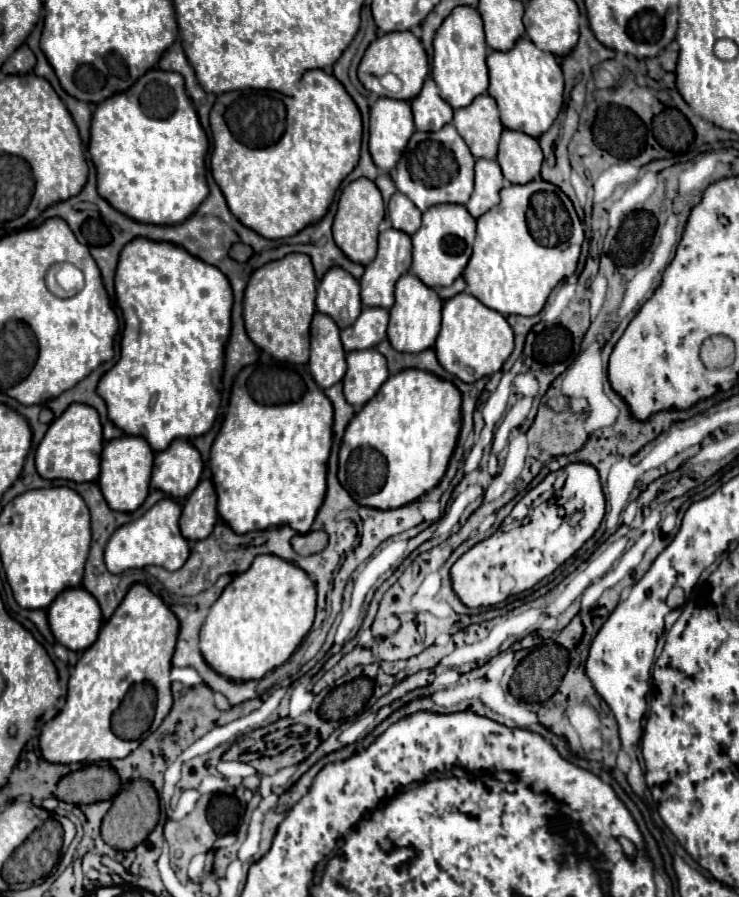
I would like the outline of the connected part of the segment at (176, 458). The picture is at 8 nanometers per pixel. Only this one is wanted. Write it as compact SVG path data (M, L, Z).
M176 439L166 451L156 453L150 487L176 499L186 499L196 489L202 469L204 463L198 449L186 439Z

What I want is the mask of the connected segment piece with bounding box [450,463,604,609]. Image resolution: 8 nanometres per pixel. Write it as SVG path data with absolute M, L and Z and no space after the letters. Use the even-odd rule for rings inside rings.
M570 463L564 467L564 473L566 481L556 497L532 507L532 501L540 493L553 489L559 471L549 473L538 487L528 491L496 529L496 533L476 543L452 565L452 589L466 607L490 607L510 595L532 589L538 581L554 573L566 559L570 559L596 533L604 517L604 493L598 473L590 463ZM574 515L580 515L578 523L572 521ZM522 557L524 563L520 563Z

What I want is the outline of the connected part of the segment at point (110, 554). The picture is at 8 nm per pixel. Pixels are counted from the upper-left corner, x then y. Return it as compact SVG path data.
M160 499L140 519L130 521L124 527L116 529L104 549L104 561L108 571L118 575L126 569L142 569L148 565L160 565L168 571L180 569L190 555L190 545L180 535L178 519L180 519L180 505L172 499Z

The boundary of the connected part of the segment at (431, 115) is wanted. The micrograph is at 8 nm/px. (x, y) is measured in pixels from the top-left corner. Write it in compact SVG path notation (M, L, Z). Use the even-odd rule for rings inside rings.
M430 77L410 105L418 131L440 131L440 127L452 121L452 107L440 97L440 91Z

